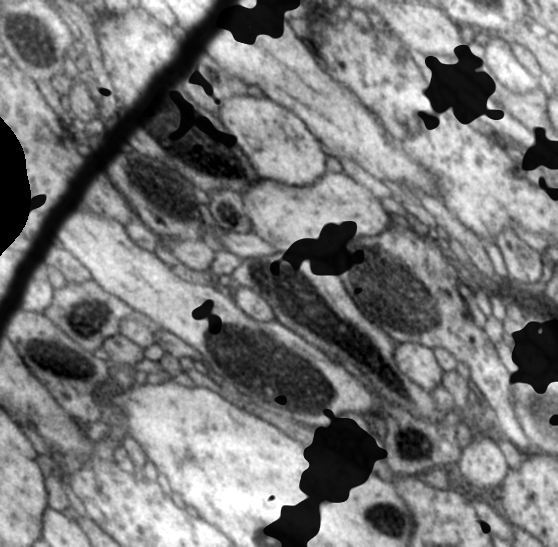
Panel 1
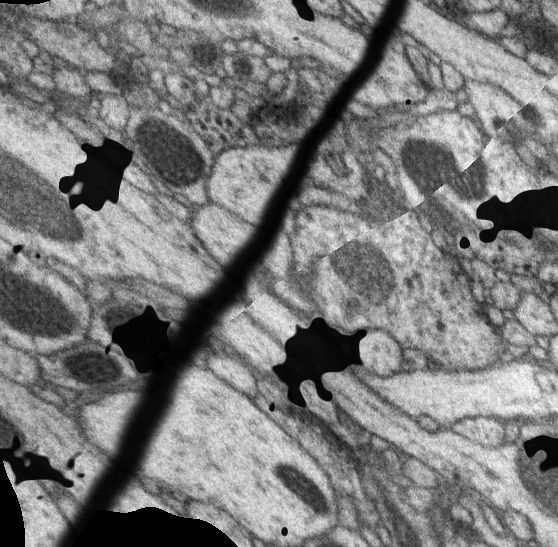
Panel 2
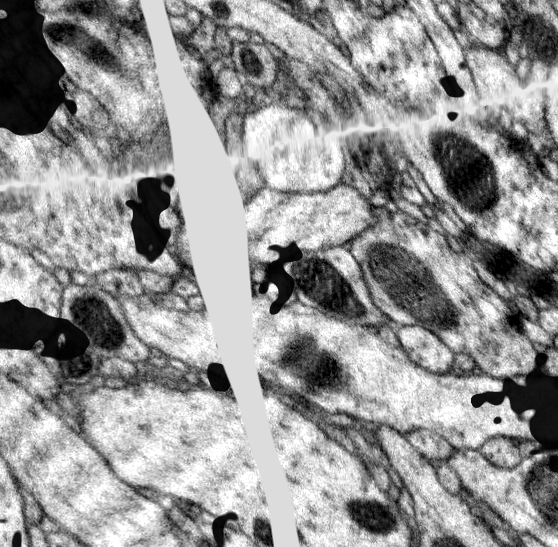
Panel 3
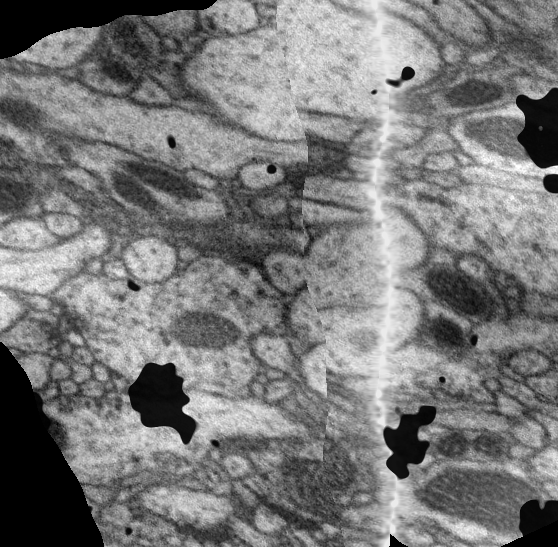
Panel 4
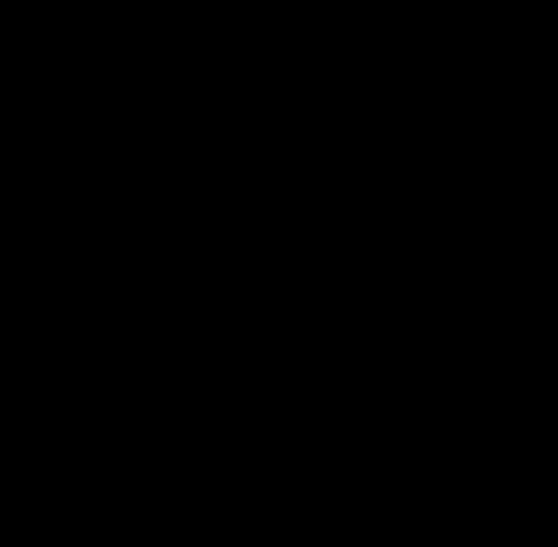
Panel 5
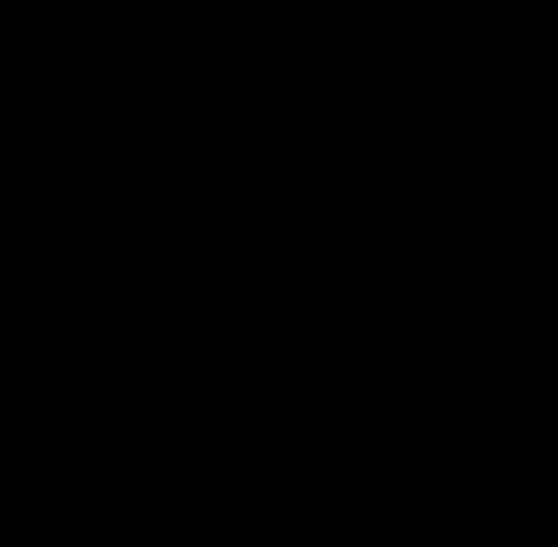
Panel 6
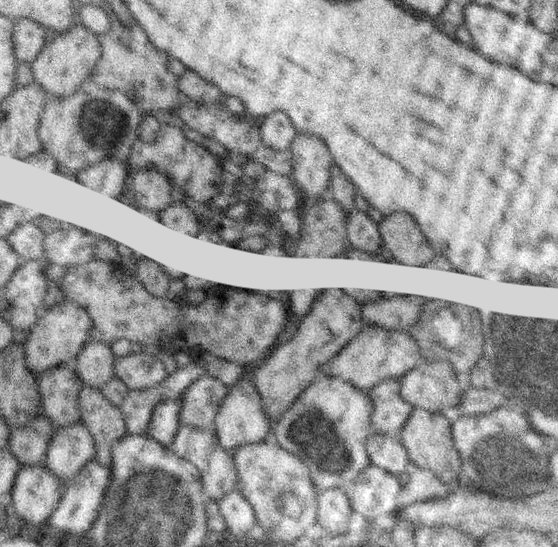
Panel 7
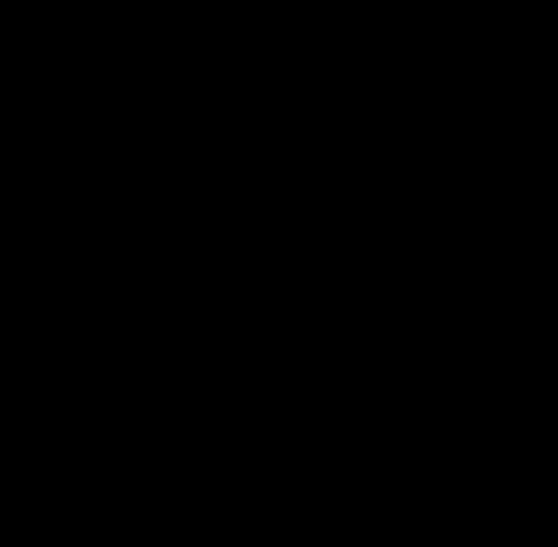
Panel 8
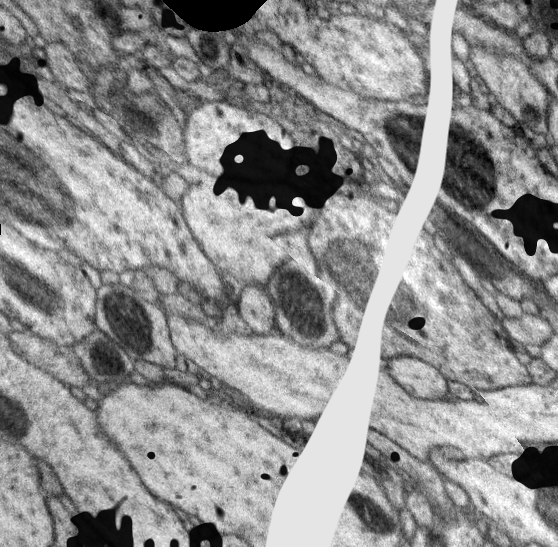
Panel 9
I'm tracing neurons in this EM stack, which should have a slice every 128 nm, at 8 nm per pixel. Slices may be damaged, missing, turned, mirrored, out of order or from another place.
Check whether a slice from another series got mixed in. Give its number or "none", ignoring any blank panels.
7

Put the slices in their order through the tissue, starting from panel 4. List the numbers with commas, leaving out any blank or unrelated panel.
4, 2, 9, 3, 1

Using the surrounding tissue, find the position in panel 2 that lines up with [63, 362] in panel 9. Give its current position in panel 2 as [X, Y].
[46, 375]

